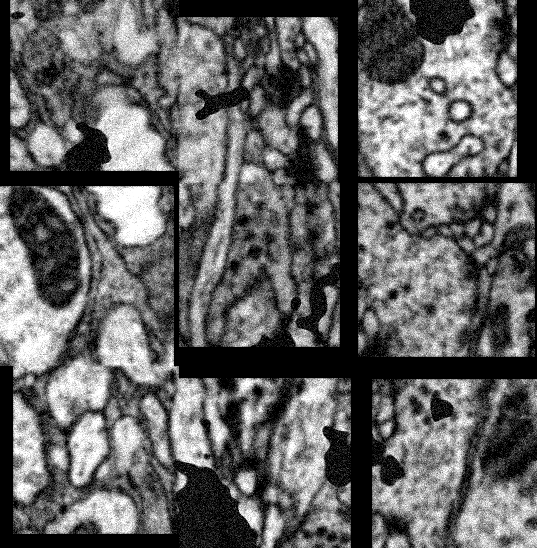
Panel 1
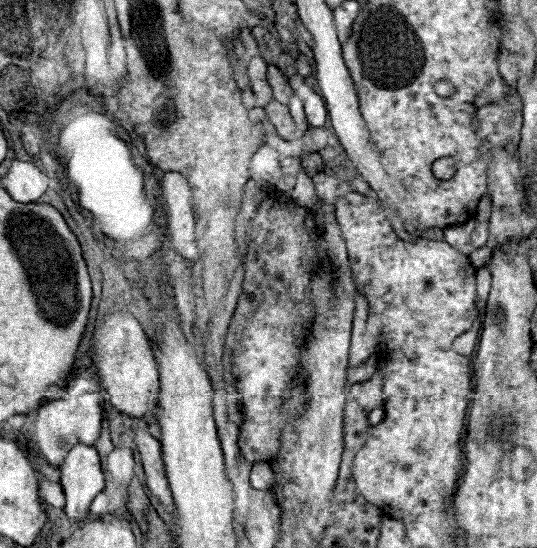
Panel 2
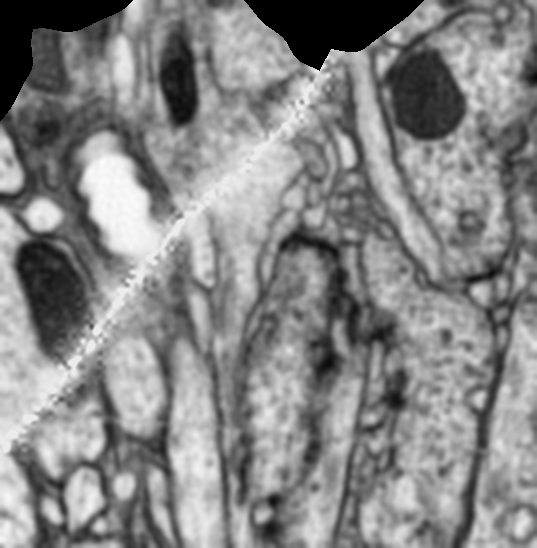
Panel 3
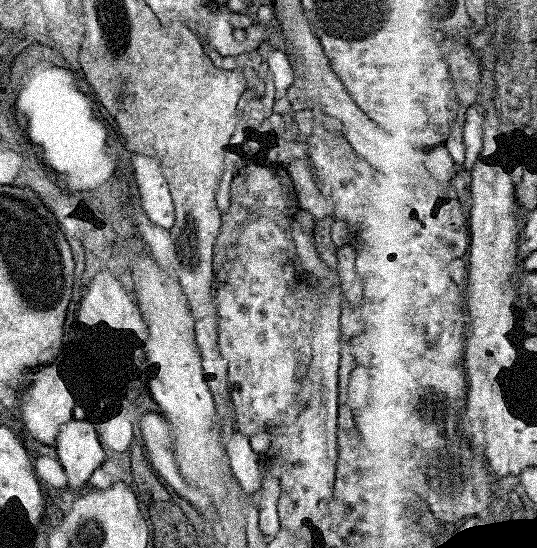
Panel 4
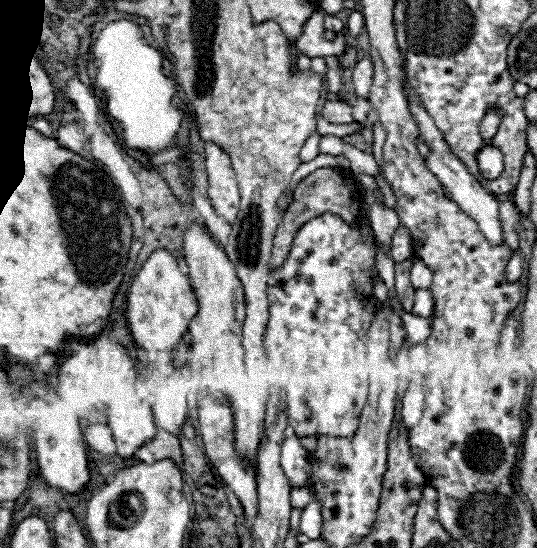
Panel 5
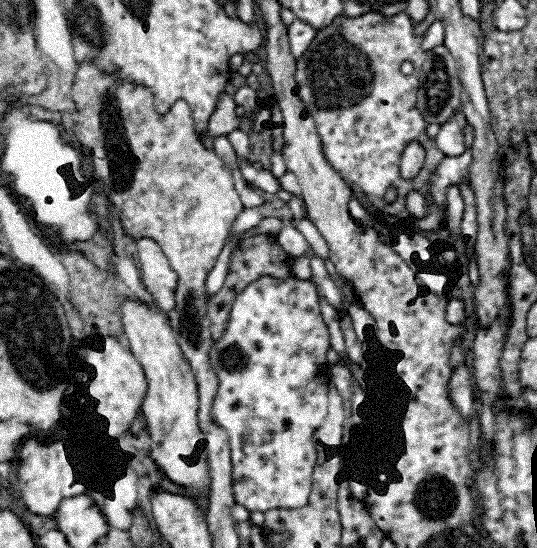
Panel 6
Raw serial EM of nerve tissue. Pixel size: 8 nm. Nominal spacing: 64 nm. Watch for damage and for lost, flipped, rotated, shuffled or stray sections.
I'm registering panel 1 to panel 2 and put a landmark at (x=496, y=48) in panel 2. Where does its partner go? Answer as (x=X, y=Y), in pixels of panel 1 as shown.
(x=496, y=49)

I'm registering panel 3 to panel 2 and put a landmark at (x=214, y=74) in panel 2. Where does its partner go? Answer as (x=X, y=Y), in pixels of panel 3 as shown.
(x=241, y=125)

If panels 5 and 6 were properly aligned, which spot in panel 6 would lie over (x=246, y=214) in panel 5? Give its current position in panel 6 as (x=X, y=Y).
(x=183, y=295)

